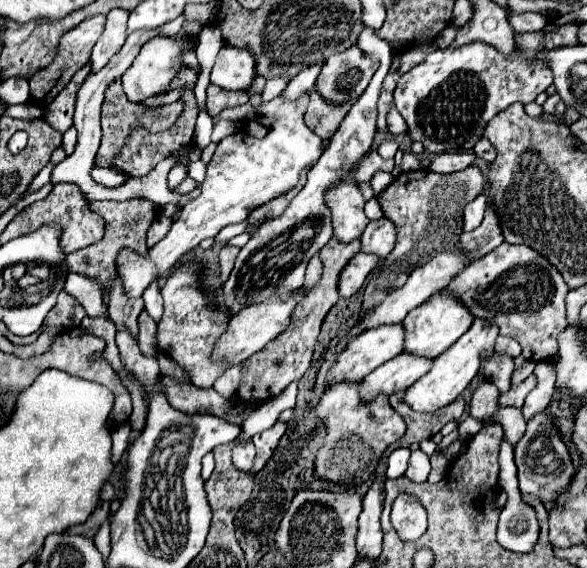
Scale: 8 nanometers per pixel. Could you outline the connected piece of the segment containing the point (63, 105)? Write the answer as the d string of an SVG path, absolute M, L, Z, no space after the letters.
M88 61L82 69L78 69L78 73L70 79L66 89L62 89L62 93L58 93L58 97L54 97L54 101L50 103L50 113L44 119L48 121L50 127L54 127L60 133L64 133L72 125L76 91L80 87L80 83L86 79L86 73L90 73L90 67L92 67L92 63Z

